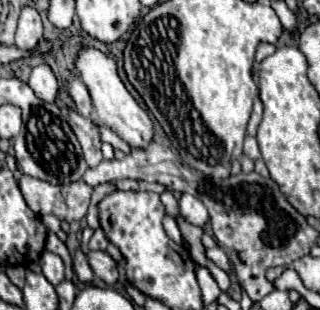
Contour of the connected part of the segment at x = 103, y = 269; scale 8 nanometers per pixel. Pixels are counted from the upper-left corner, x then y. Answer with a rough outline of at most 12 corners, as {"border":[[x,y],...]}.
{"border":[[88,252],[92,272],[106,284],[118,280],[108,252]]}

